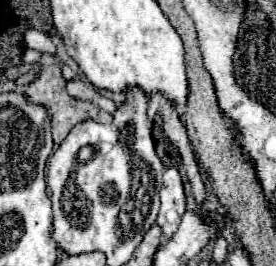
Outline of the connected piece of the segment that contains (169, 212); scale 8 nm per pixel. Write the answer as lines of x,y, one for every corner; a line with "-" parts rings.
168,168
164,172
160,200
162,200
162,206
160,206
156,224
162,228
164,238
170,238
176,232
182,214
186,212
186,196
184,196
182,180
180,180
180,174
176,168

